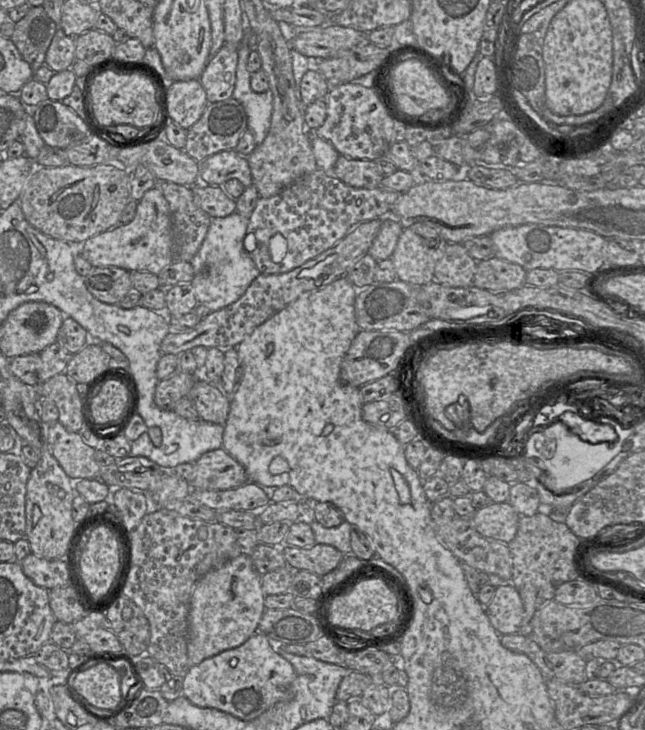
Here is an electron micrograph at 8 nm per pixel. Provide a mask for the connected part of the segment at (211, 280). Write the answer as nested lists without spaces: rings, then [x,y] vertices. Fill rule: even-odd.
[[[236,212],[229,216],[212,218],[206,237],[191,265],[194,277],[191,281],[197,302],[212,312],[236,302],[261,273],[244,249],[244,238],[249,218]]]

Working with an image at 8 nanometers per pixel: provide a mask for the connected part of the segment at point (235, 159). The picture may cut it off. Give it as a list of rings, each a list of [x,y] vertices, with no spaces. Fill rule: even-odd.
[[[235,150],[217,152],[199,162],[197,184],[218,186],[237,179],[245,188],[252,184],[247,156]]]

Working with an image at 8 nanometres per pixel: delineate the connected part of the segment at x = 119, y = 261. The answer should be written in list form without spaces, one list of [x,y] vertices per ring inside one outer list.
[[[159,186],[148,190],[138,201],[135,216],[130,222],[87,239],[82,256],[93,267],[115,266],[129,272],[146,271],[155,275],[174,261],[170,211]]]

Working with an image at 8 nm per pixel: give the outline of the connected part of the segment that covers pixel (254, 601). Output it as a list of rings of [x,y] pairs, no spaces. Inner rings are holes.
[[[243,553],[198,580],[192,592],[188,615],[187,654],[190,667],[242,645],[258,632],[266,610],[261,577],[250,554]]]

